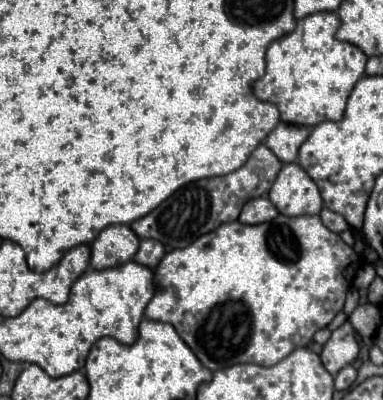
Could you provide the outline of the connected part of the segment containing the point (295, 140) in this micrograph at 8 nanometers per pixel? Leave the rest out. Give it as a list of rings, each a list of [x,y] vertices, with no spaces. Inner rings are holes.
[[[278,123],[278,127],[268,133],[266,137],[266,147],[272,149],[272,153],[282,161],[282,163],[292,163],[298,157],[300,145],[306,141],[308,129],[298,127],[298,125],[286,125]]]

